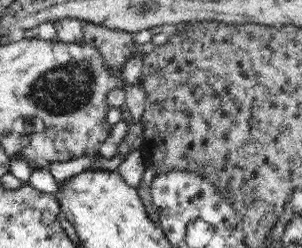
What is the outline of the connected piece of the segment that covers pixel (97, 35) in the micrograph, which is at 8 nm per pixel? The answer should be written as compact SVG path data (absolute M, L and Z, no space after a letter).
M89 22L84 31L84 42L91 43L103 55L107 69L118 75L122 66L135 52L133 33L107 29L104 26Z

